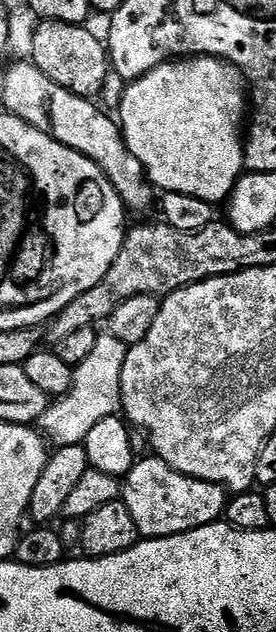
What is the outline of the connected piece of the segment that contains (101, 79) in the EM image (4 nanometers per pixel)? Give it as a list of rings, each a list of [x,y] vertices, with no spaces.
[[[47,19],[38,24],[33,31],[33,66],[38,67],[47,77],[51,77],[55,85],[84,99],[96,100],[97,94],[104,89],[105,82],[111,79],[111,64],[106,44],[102,40],[100,43],[96,33],[88,31],[88,26],[80,23]]]

